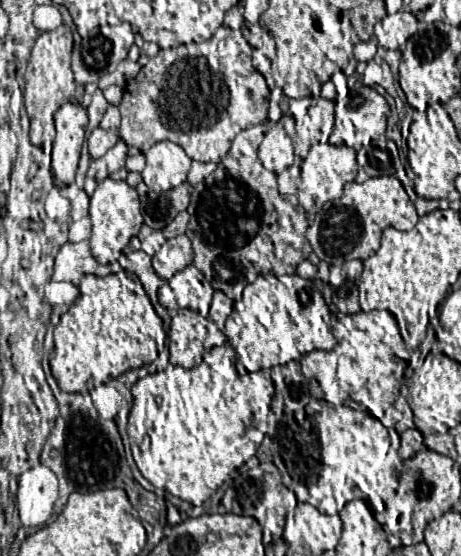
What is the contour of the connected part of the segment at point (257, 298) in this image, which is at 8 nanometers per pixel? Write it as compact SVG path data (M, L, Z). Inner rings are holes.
M272 273L260 275L252 284L248 284L242 292L242 299L234 303L233 311L228 320L224 334L228 342L236 350L238 360L244 364L248 372L270 370L272 366L286 364L292 360L299 361L302 355L313 350L329 351L334 348L336 340L330 332L330 310L318 288L312 280L300 278L295 273L288 276L276 276Z

